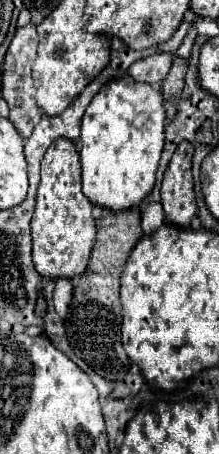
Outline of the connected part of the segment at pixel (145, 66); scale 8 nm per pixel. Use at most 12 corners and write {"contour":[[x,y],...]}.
{"contour":[[170,53],[150,55],[130,65],[138,83],[162,83],[172,67]]}

